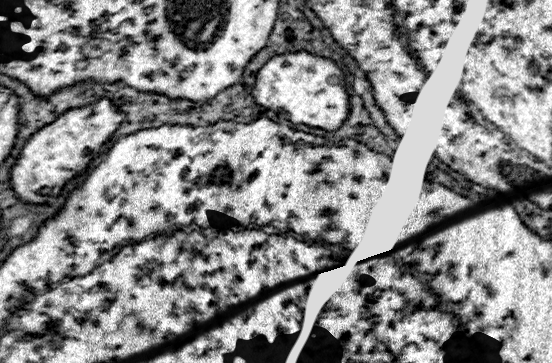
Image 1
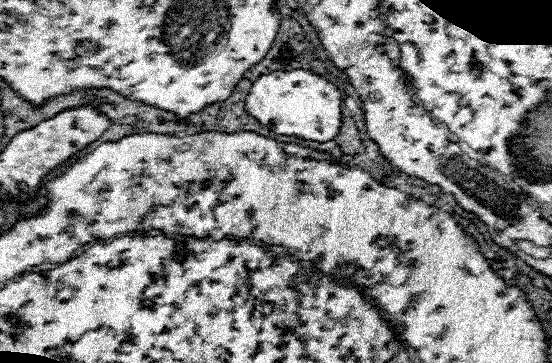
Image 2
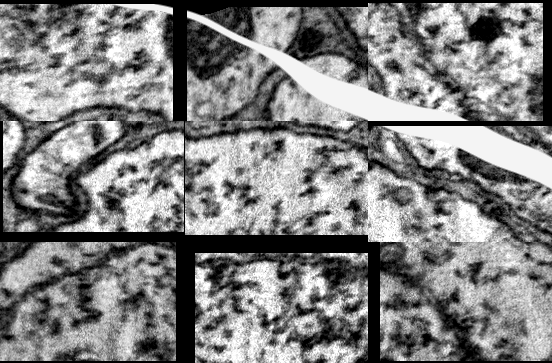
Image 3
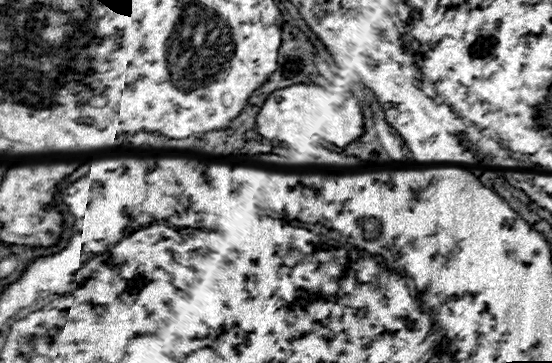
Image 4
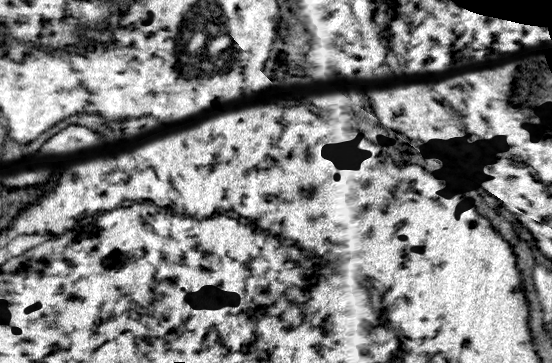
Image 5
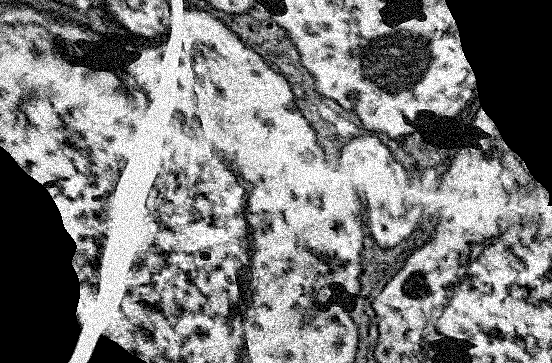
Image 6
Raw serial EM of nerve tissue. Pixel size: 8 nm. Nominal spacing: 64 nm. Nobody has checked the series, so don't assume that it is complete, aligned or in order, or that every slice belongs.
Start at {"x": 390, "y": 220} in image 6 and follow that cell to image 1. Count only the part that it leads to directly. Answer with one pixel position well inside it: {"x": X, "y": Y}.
{"x": 307, "y": 89}

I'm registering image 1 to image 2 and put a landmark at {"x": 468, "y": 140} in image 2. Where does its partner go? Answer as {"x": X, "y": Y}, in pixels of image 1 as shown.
{"x": 513, "y": 134}

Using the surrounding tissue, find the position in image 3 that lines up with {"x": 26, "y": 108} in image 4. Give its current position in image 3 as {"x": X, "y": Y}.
{"x": 32, "y": 66}

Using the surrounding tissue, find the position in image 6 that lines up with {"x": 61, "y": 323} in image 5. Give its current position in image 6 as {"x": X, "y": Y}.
{"x": 45, "y": 105}

